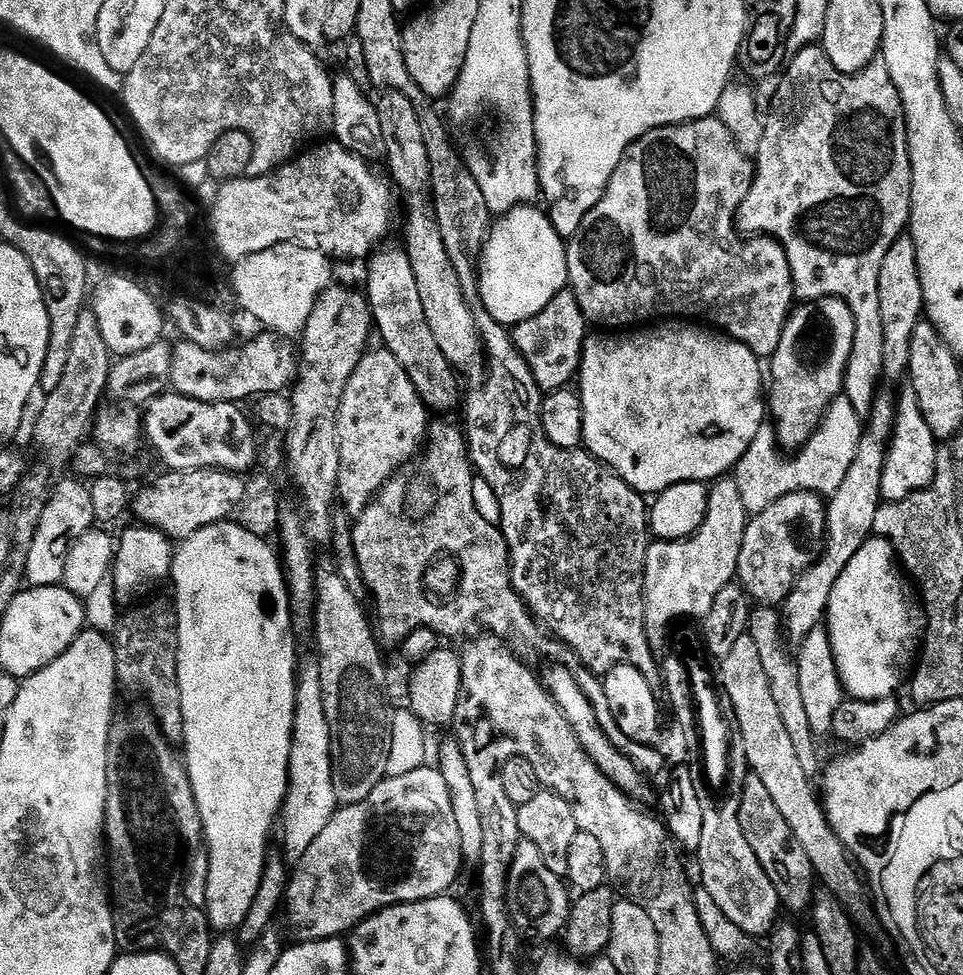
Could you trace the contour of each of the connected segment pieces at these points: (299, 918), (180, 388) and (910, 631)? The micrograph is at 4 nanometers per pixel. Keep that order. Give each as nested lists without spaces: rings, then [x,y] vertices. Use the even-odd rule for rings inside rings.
[[[436,766],[409,767],[407,771],[401,776],[389,775],[381,784],[374,786],[374,794],[370,794],[370,798],[337,810],[330,826],[314,838],[310,850],[306,850],[294,865],[286,893],[287,931],[290,936],[292,931],[293,941],[343,937],[384,908],[445,895],[448,887],[459,878],[460,868],[465,867],[462,838],[458,838],[458,822],[454,818],[454,806],[450,806],[446,778],[442,778]]]
[[[275,334],[256,336],[244,349],[211,352],[187,342],[172,349],[171,387],[186,398],[207,404],[235,404],[272,393],[283,393],[297,379],[298,352],[287,339]]]
[[[869,538],[858,554],[846,562],[846,570],[842,570],[838,582],[834,582],[834,590],[828,599],[826,627],[840,682],[851,699],[887,700],[895,697],[903,684],[905,687],[922,647],[926,617],[923,603],[906,579],[891,542]]]

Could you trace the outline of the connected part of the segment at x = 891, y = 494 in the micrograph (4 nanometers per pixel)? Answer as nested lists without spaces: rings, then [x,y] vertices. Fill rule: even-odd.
[[[904,390],[898,396],[896,406],[896,428],[888,445],[888,457],[882,470],[881,497],[885,501],[905,500],[914,493],[929,488],[934,482],[936,473],[936,449],[938,441],[926,426],[926,418],[922,418],[922,410],[918,406],[918,398],[910,390]]]

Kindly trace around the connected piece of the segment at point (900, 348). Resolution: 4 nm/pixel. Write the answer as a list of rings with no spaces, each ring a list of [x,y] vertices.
[[[911,235],[899,236],[882,261],[882,270],[878,274],[878,306],[882,310],[884,376],[903,377],[910,366],[910,342],[914,338],[914,330],[922,323],[925,315],[918,254]]]

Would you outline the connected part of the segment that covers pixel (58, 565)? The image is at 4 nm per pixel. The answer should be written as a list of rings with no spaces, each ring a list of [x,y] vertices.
[[[76,478],[59,481],[56,489],[52,491],[46,510],[42,510],[42,522],[38,522],[38,530],[30,546],[27,583],[33,588],[60,584],[64,579],[66,554],[70,554],[70,546],[78,538],[82,538],[82,534],[89,532],[96,523],[89,485]]]

